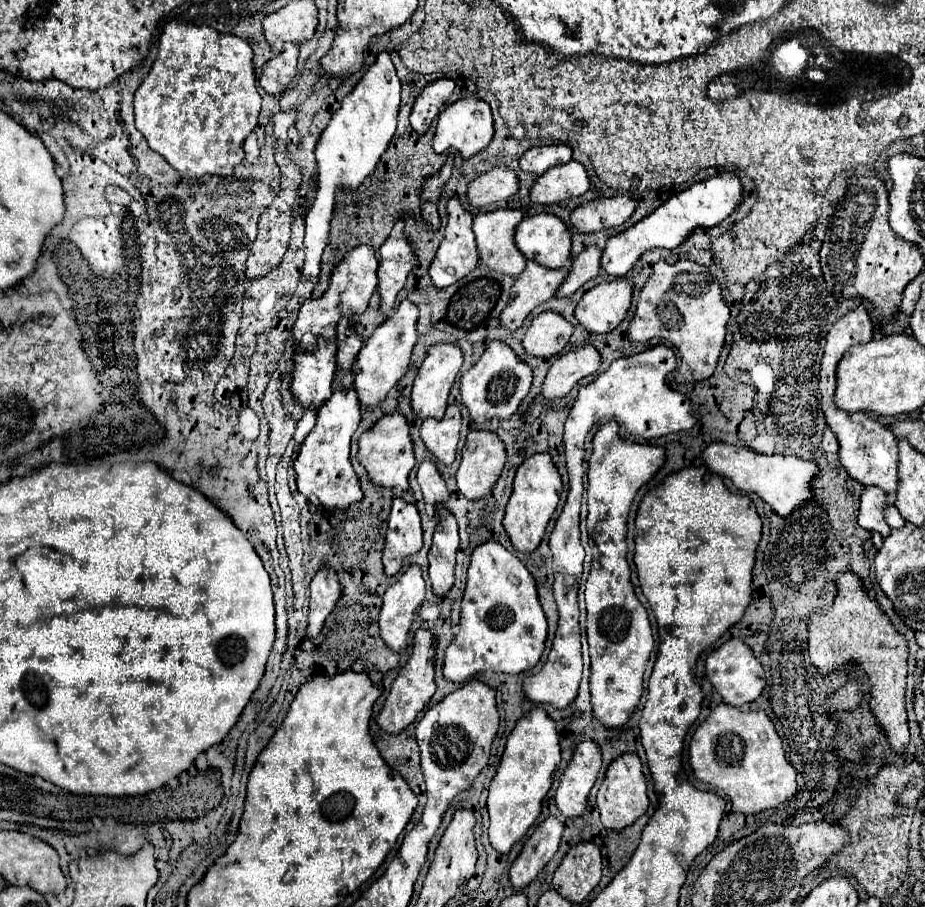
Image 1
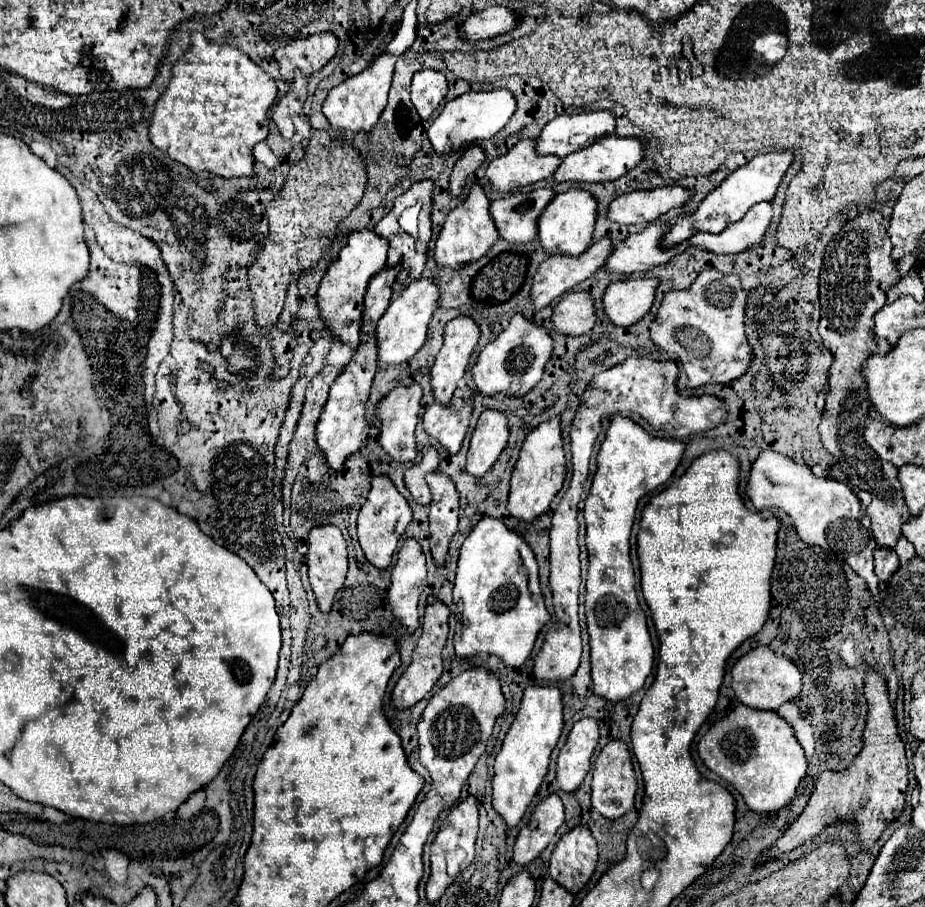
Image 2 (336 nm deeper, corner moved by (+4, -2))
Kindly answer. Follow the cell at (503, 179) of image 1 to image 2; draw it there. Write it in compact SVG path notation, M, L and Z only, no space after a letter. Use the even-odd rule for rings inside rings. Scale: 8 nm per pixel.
M534 139L518 141L508 153L492 159L486 167L486 179L494 191L510 193L518 187L548 179L562 163L554 155L536 155Z

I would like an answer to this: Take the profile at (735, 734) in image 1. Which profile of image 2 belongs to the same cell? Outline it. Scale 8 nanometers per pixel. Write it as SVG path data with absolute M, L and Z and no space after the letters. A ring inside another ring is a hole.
M738 705L724 719L714 723L698 743L704 765L734 785L750 811L774 813L782 809L806 777L808 761L792 727L772 711L758 711Z

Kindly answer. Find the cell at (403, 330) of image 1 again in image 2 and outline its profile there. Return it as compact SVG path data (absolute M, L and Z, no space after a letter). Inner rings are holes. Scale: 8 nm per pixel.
M424 277L412 281L398 297L394 297L384 317L376 325L378 361L384 365L398 365L412 359L426 341L426 329L436 307L438 307L438 287L432 279Z

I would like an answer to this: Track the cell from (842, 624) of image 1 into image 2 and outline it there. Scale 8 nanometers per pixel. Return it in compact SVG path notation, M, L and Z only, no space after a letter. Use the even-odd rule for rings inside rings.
M866 671L864 677L864 697L868 701L868 719L866 729L862 733L864 747L854 757L852 765L844 771L824 771L816 779L814 793L804 807L802 815L788 827L784 837L776 841L776 845L758 857L758 863L764 863L780 853L792 851L804 841L818 835L826 825L834 823L836 819L854 819L858 821L858 839L862 849L870 849L874 841L882 835L886 825L902 815L904 797L908 787L908 761L904 755L904 743L898 735L898 725L894 719L894 707L888 695L888 687L880 671Z

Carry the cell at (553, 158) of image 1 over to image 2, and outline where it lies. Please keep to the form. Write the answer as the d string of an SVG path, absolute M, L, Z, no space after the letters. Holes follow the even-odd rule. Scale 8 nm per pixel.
M606 111L580 113L570 117L562 115L552 119L544 127L540 137L536 139L536 153L566 157L570 153L586 149L604 135L612 135L614 127L614 115Z

